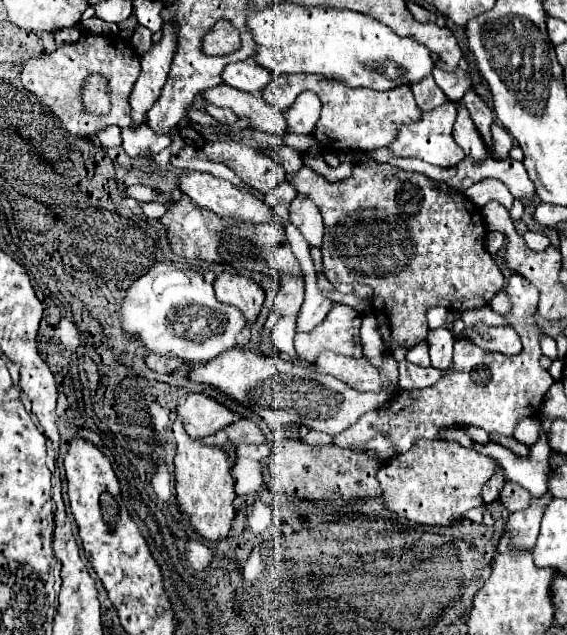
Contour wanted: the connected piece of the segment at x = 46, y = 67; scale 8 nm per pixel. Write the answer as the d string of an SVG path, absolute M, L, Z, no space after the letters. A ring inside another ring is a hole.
M81 33L81 39L71 45L61 45L55 53L43 55L39 59L31 59L25 63L21 81L23 87L29 89L37 99L41 99L67 127L67 131L73 137L91 137L97 131L117 125L117 127L129 127L129 89L133 89L133 81L137 79L137 73L141 73L139 55L133 47L127 45L125 39L113 35L93 35L93 33ZM89 73L101 73L107 79L107 89L111 93L111 111L107 115L95 115L89 113L81 103L81 87L83 81L89 77Z

